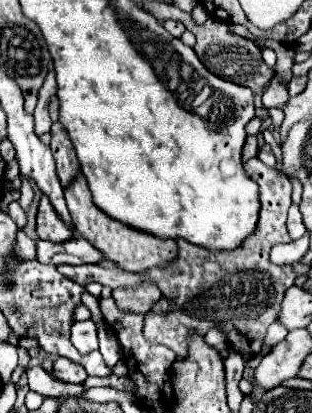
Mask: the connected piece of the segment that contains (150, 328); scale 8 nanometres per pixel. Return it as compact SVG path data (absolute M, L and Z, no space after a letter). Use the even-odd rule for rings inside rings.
M258 157L250 159L244 163L244 169L248 171L248 175L252 179L258 181L260 185L260 221L258 221L258 227L256 227L256 233L252 233L244 243L242 247L234 249L234 251L210 251L210 249L204 249L204 247L198 247L198 245L190 245L188 241L180 239L178 241L178 259L174 259L170 265L166 265L164 269L150 269L146 273L128 273L128 271L122 271L122 269L104 269L100 265L58 265L58 271L68 277L70 281L76 281L78 285L88 285L92 281L100 283L100 285L108 285L110 289L116 289L116 287L138 287L142 283L154 283L158 285L158 289L162 291L162 295L166 299L170 299L174 305L168 313L148 313L146 315L146 321L144 321L144 335L146 339L150 339L152 343L162 343L166 347L170 347L178 359L184 359L188 357L188 335L194 331L194 333L200 333L200 335L206 335L208 329L214 329L218 327L224 335L226 335L226 341L230 345L230 349L234 349L236 353L242 355L244 361L250 361L254 355L262 353L262 347L264 347L264 337L266 337L266 329L270 323L276 321L278 313L280 313L280 301L284 299L284 293L286 289L290 289L296 281L296 273L292 269L292 265L274 265L270 261L270 249L278 243L290 243L290 235L286 231L286 213L288 213L288 207L292 205L292 185L288 181L286 175L280 175L276 169L272 167L266 167Z

